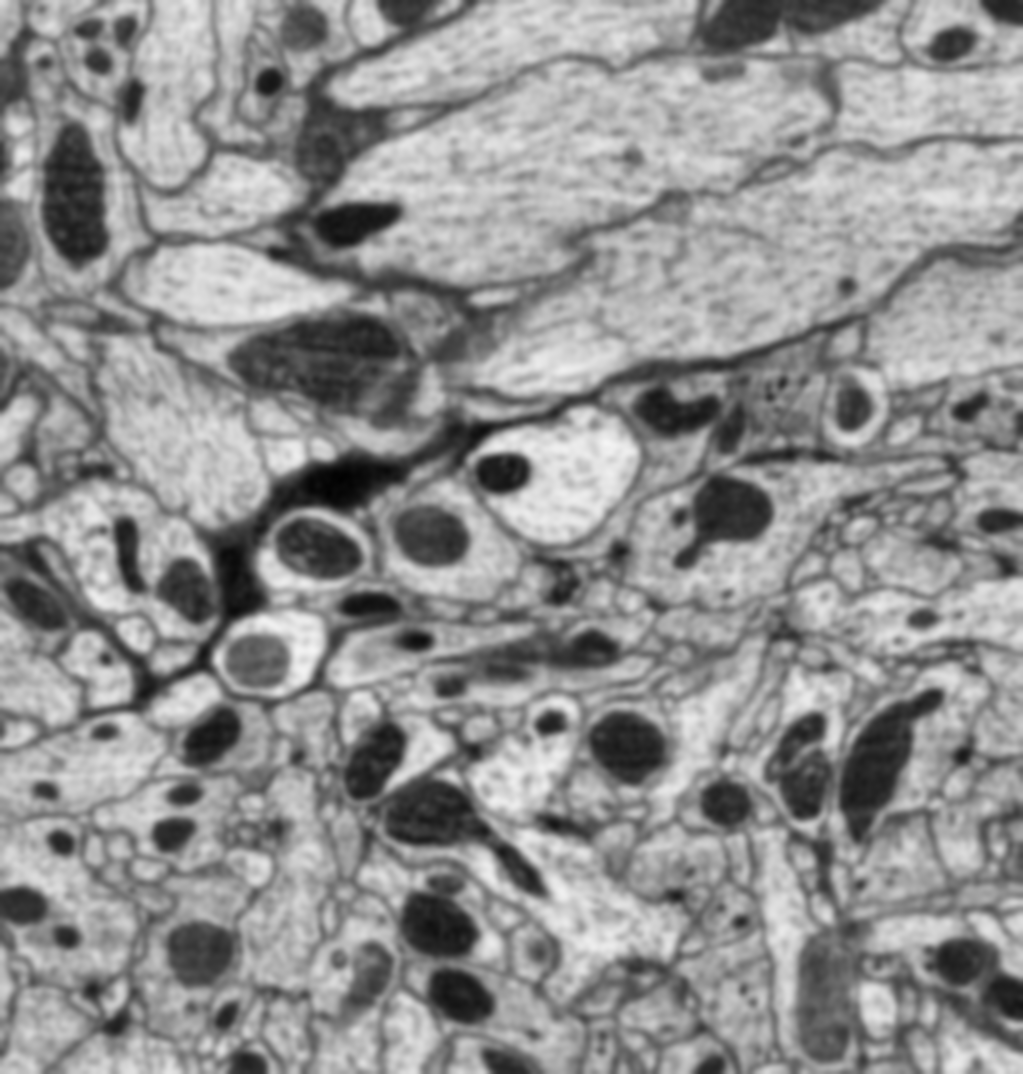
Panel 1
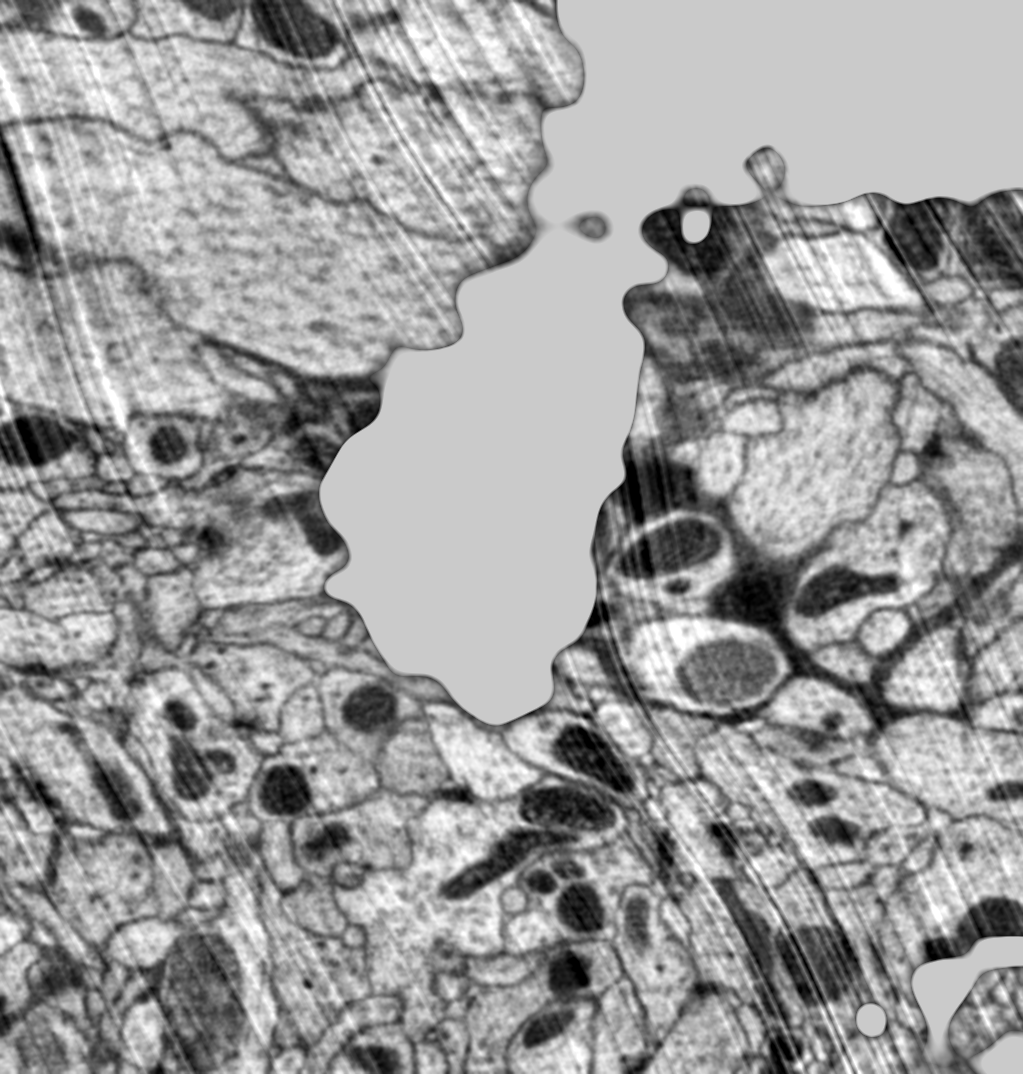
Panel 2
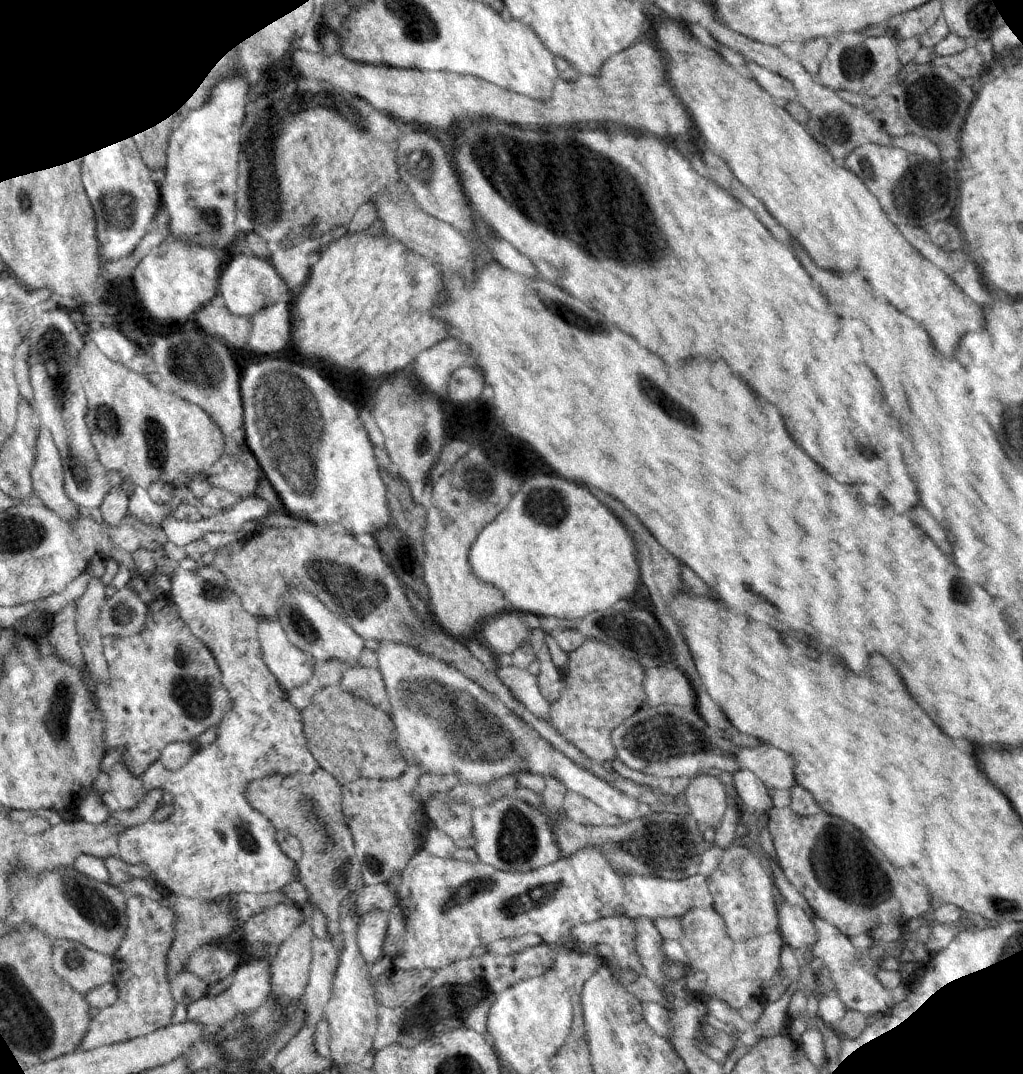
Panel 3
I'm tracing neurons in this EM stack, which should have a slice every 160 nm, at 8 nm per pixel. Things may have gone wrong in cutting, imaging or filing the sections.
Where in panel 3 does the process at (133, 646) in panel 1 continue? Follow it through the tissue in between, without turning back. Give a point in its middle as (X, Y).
(248, 284)

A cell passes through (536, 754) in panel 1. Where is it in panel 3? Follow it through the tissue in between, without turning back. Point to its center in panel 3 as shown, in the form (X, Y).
(291, 668)

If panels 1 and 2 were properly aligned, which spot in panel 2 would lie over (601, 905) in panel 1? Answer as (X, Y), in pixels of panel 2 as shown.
(438, 872)

